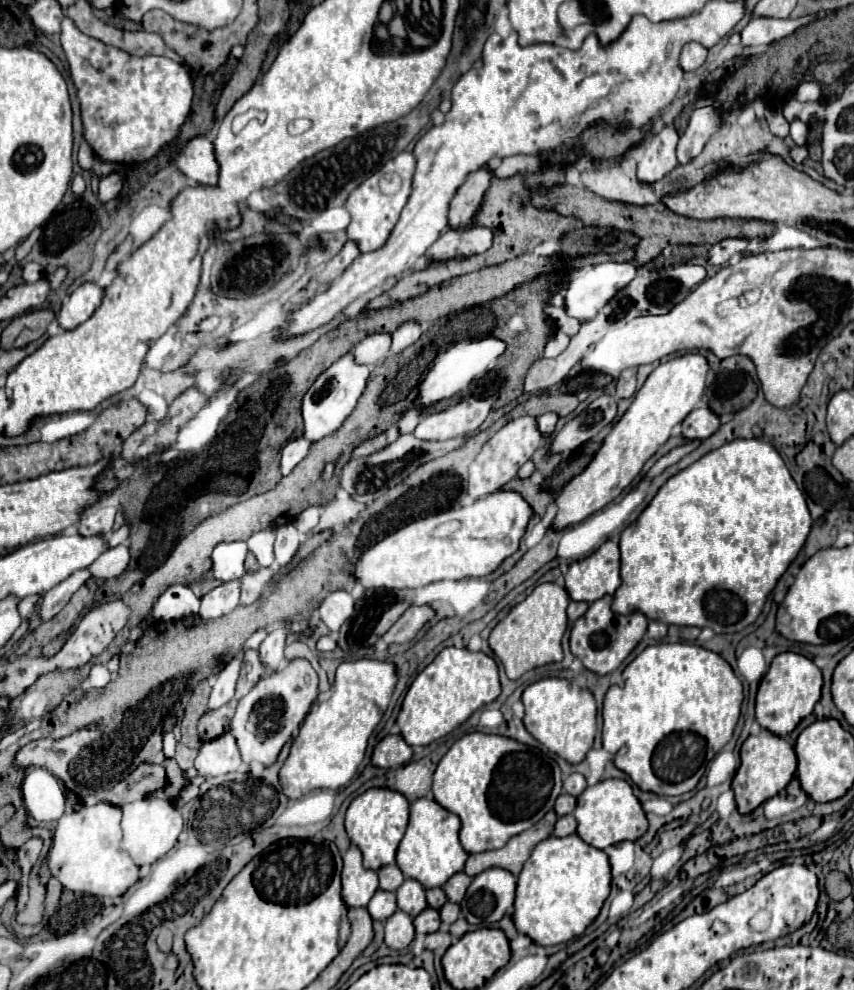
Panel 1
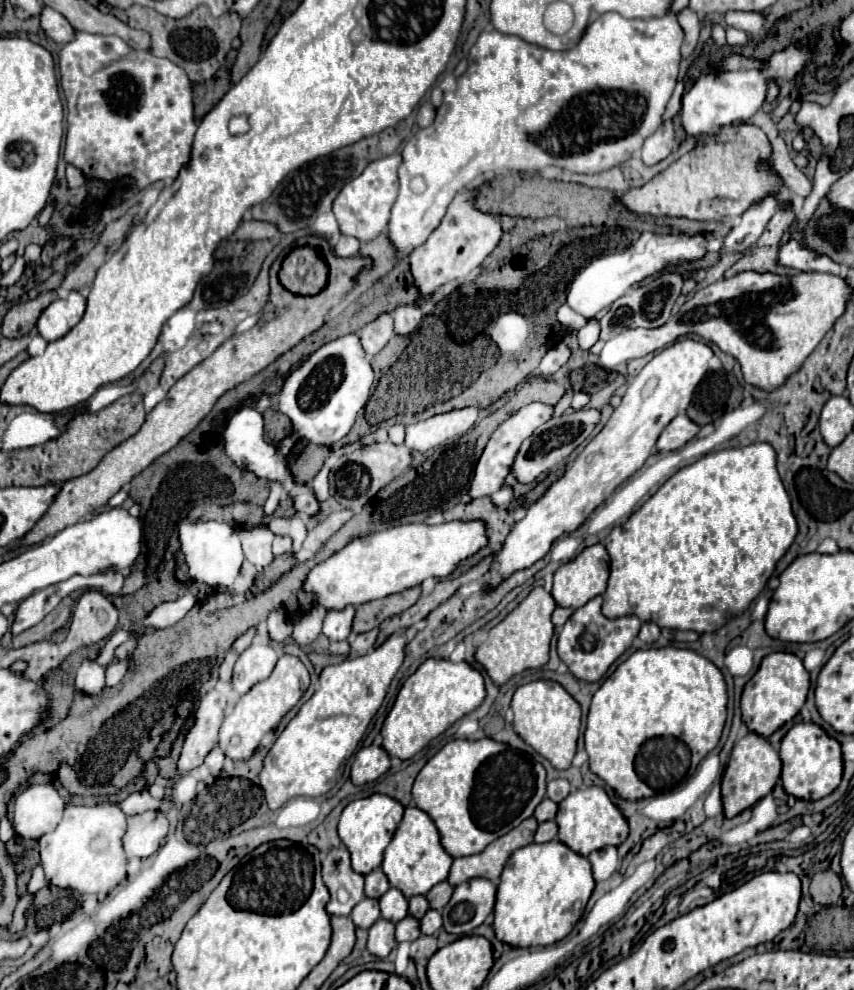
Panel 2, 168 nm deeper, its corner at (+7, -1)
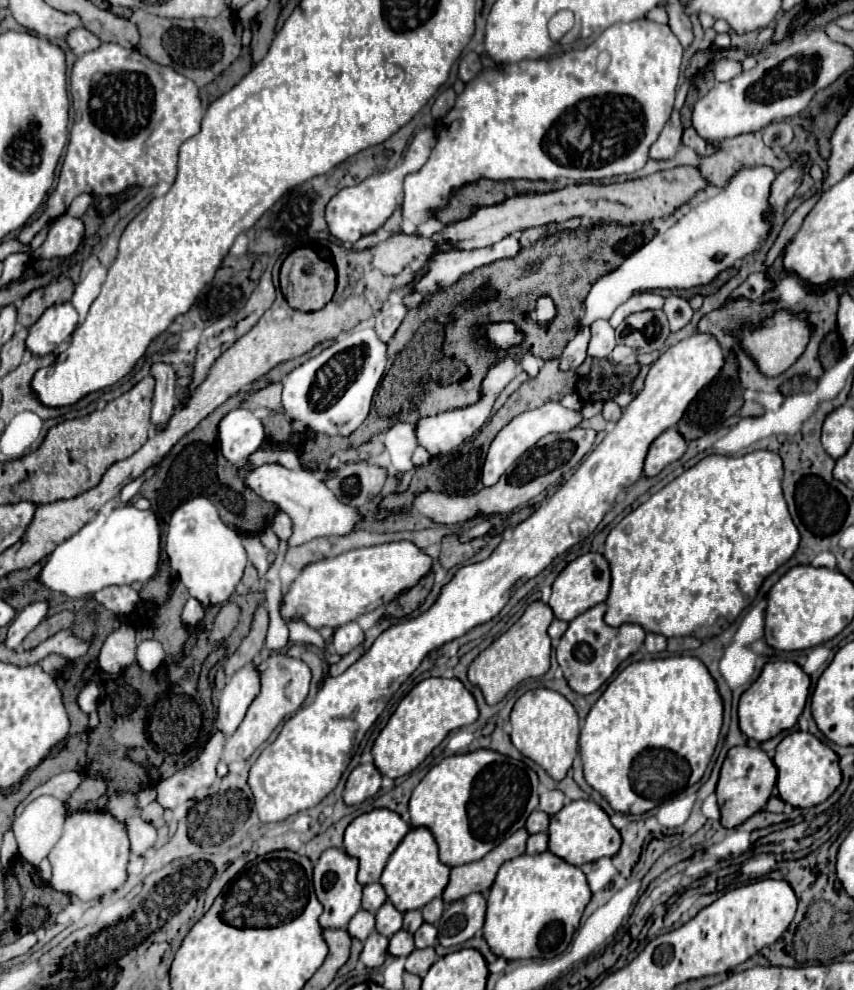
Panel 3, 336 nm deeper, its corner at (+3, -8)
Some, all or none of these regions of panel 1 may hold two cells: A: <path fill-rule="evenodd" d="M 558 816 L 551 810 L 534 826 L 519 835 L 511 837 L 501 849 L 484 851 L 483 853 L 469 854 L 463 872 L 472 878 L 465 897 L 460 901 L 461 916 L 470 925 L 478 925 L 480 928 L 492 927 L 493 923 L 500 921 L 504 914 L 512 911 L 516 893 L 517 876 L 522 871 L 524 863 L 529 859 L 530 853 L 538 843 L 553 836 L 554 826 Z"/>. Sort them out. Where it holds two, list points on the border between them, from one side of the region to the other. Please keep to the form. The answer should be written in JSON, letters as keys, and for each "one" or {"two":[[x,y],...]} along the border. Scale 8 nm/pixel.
{"A":{"two":[[516,876],[504,868],[493,867],[478,872],[472,878]]}}

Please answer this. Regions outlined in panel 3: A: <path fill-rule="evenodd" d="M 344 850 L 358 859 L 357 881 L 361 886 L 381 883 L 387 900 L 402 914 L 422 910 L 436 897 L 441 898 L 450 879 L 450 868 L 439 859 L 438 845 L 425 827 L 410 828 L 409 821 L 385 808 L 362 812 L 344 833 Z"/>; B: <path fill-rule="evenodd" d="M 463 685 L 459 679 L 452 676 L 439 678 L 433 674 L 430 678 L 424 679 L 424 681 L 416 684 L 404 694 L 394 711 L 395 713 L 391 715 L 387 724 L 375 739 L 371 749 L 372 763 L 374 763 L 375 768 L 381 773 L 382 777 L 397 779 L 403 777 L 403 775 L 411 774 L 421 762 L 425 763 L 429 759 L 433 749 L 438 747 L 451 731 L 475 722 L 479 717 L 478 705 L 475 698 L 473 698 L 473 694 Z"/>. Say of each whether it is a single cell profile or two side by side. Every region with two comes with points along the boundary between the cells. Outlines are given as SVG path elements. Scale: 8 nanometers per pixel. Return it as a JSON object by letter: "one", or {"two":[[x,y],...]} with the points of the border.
{"A":{"two":[[410,828],[388,856],[378,881]]},"B":"one"}

